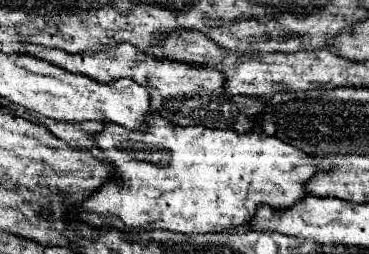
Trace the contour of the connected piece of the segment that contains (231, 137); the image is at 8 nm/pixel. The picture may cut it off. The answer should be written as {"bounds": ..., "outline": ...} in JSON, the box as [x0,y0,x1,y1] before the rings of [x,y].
{"bounds":[79,116,329,232],"outline":[[[151,116],[145,130],[127,130],[117,124],[105,124],[103,132],[95,134],[101,152],[109,158],[117,172],[117,182],[109,180],[93,192],[85,202],[79,218],[89,226],[127,228],[161,228],[171,232],[221,232],[227,228],[247,226],[255,218],[261,204],[273,210],[285,210],[309,196],[305,184],[317,174],[329,170],[329,162],[315,162],[309,154],[293,148],[265,132],[239,134],[233,130],[211,130],[203,126],[177,126],[161,116]]]}

